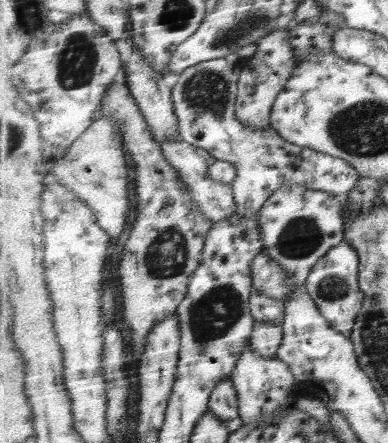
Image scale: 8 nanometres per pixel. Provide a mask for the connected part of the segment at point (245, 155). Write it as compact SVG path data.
M212 59L186 69L174 86L174 104L183 139L210 151L217 160L238 166L238 178L232 183L238 207L235 214L258 215L266 201L285 186L306 185L346 198L362 180L355 166L341 157L293 143L272 125L251 127L237 117L240 79L244 73L242 64L233 59Z

